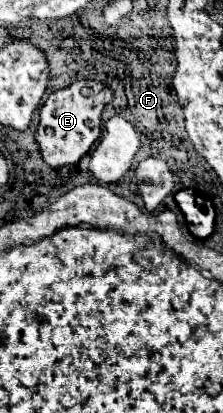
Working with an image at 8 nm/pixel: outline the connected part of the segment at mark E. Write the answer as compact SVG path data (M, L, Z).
M75 81L67 89L55 91L47 97L41 107L41 119L35 141L39 145L43 161L51 169L75 165L91 149L91 145L101 133L101 111L111 101L111 97L111 89L97 81Z

